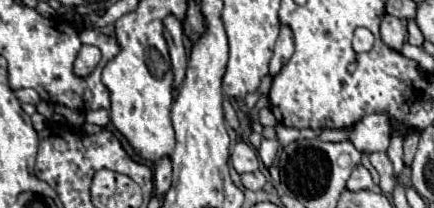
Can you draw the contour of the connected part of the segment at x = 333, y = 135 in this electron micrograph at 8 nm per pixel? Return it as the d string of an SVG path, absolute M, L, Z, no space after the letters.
M366 115L362 121L358 121L352 129L324 129L320 133L322 141L352 141L352 145L358 151L374 153L374 151L386 151L390 145L390 119L386 115Z

